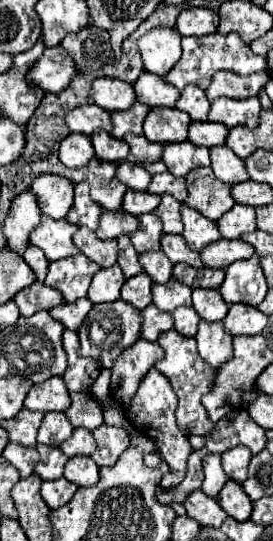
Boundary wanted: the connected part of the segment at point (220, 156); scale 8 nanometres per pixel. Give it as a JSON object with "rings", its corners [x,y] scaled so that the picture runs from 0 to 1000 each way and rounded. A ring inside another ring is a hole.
{"rings":[[[824,266],[773,274],[773,311],[780,311],[780,322],[832,340],[912,333],[897,299]]]}

